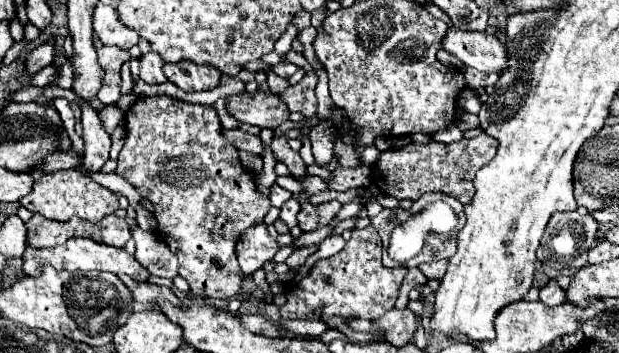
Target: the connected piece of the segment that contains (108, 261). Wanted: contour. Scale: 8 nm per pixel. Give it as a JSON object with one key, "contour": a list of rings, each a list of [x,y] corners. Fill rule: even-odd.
{"contour":[[[71,238],[61,246],[53,246],[53,248],[41,248],[41,250],[29,250],[29,246],[25,248],[23,254],[23,272],[27,276],[39,276],[43,266],[53,266],[57,270],[97,270],[97,272],[113,272],[113,274],[129,274],[133,280],[137,282],[147,282],[151,272],[145,270],[131,254],[127,254],[123,248],[115,248],[115,246],[107,246],[89,238]]]}

